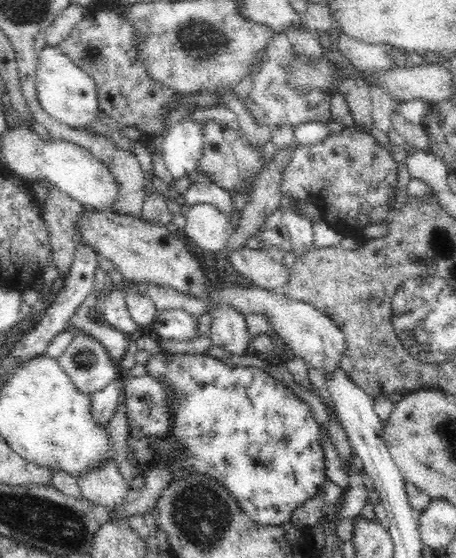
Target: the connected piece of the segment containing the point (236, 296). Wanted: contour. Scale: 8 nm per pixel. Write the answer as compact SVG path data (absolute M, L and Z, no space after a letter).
M126 281L120 288L123 294L126 294L129 289L151 295L158 311L186 310L192 315L201 316L201 314L207 314L213 306L230 306L244 315L265 314L273 323L274 336L281 338L281 342L292 353L302 358L325 378L335 374L341 368L343 354L346 354L347 351L343 331L330 318L321 314L312 304L293 300L279 289L265 290L255 286L247 288L242 285L233 286L230 283L221 283L211 294L207 294L207 297L197 297L197 295L181 293L171 287L136 281Z

